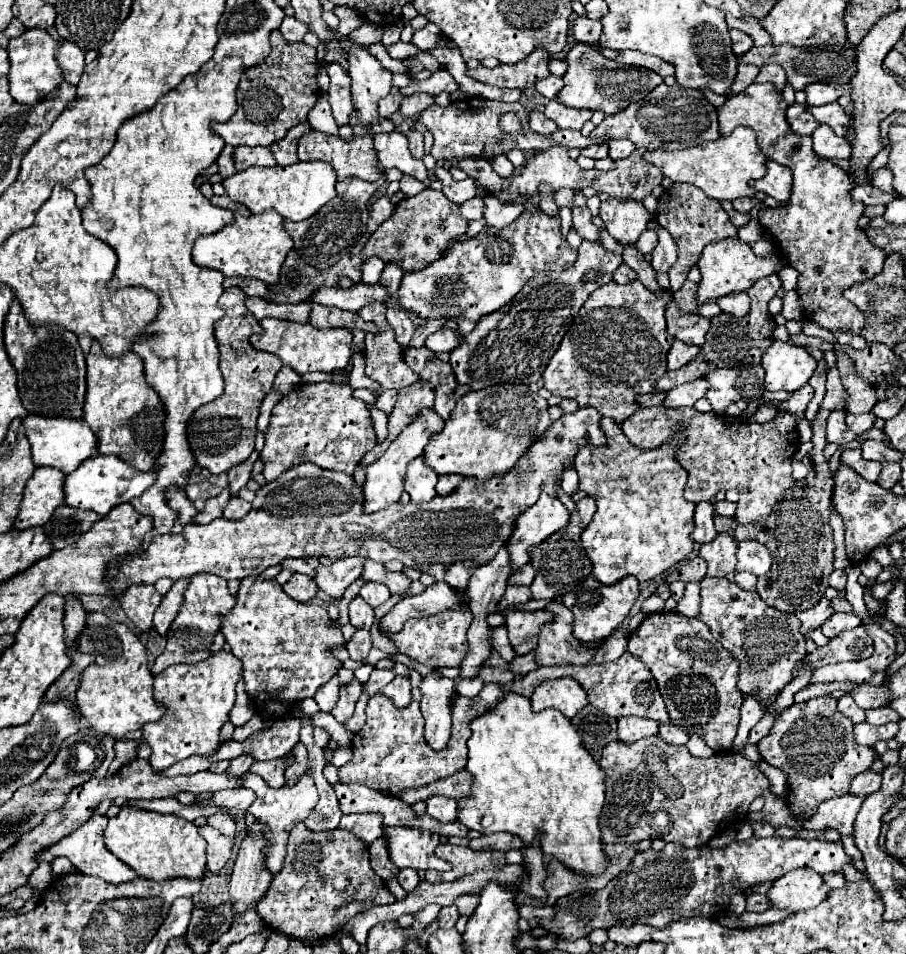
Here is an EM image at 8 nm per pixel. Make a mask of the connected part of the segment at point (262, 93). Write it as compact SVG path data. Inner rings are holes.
M278 30L270 34L272 52L270 56L276 56L276 64L256 64L248 68L238 84L238 110L236 114L224 122L214 124L212 130L232 146L272 146L274 142L282 140L286 132L306 122L308 112L314 108L320 88L318 88L318 60L316 60L316 48L306 46L304 42L288 42L282 38Z

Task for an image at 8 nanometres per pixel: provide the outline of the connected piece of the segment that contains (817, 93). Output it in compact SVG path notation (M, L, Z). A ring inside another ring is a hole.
M810 84L806 86L806 96L808 96L808 104L810 106L822 106L822 104L830 104L836 102L840 96L850 92L850 84Z

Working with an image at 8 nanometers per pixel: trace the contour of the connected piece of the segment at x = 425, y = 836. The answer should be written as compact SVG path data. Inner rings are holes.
M384 828L388 838L390 860L398 868L414 868L414 870L450 870L450 862L440 860L434 854L434 848L440 844L440 836L428 830L414 828Z

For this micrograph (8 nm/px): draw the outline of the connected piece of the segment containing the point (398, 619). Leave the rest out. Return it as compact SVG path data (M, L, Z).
M436 582L436 584L428 586L422 594L400 600L381 619L379 630L384 632L384 636L396 634L402 630L404 622L410 620L412 616L434 616L448 608L460 608L462 598L464 598L464 594L458 594L456 590L450 590L450 586Z

